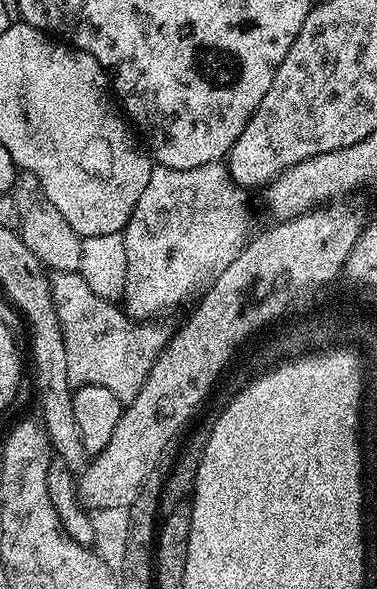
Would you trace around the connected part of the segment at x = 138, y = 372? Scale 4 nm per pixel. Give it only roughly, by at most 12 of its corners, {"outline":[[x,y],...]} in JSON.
{"outline":[[78,271],[50,288],[72,386],[142,391],[168,344]]}

